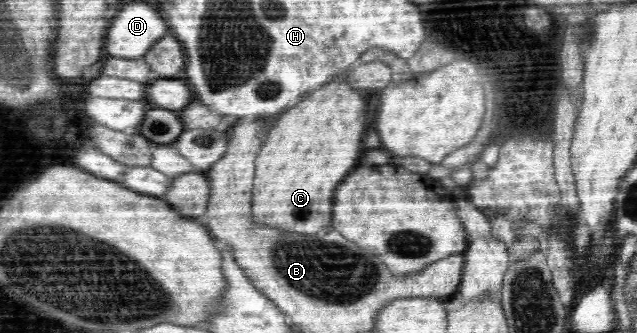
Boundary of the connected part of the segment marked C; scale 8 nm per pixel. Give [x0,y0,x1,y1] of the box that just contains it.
[252,78,367,234]

